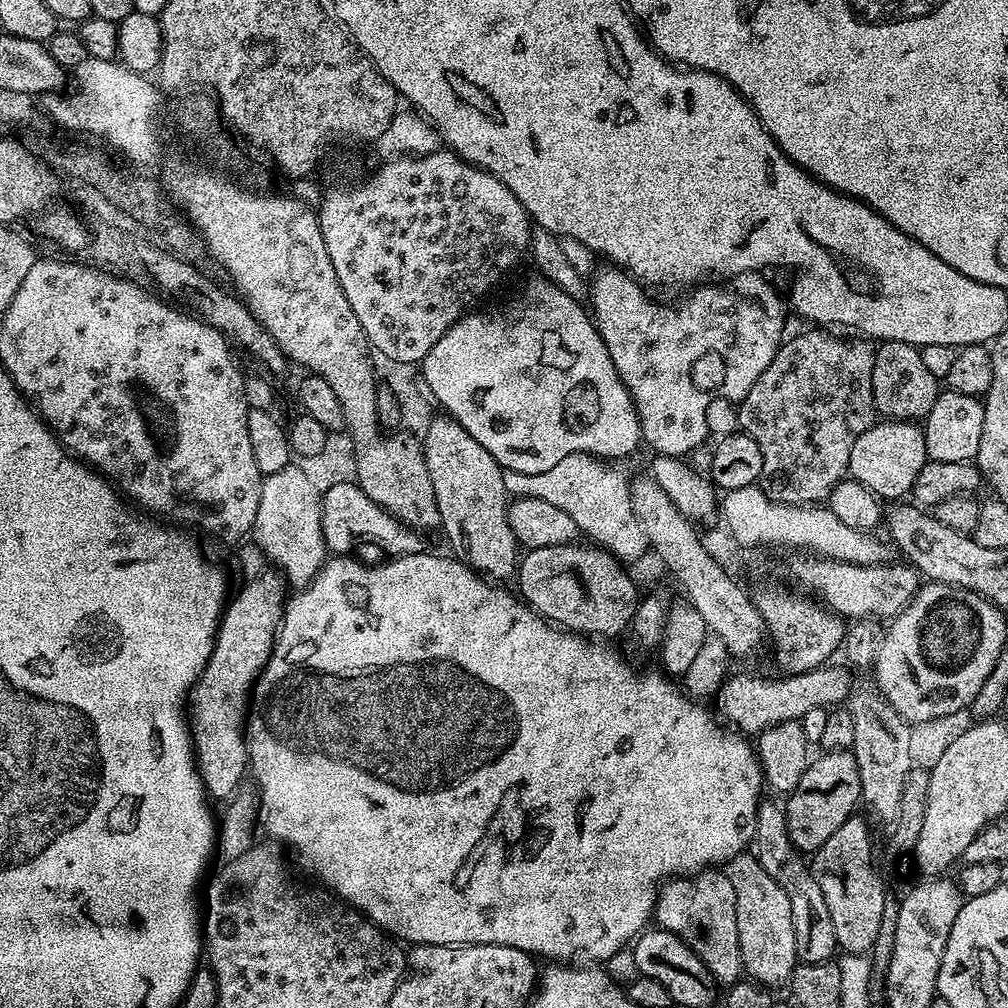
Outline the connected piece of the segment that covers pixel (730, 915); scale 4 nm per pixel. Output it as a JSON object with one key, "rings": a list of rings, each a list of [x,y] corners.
{"rings":[[[705,870],[694,876],[672,878],[659,889],[654,920],[659,927],[682,938],[720,986],[731,986],[744,972],[742,950],[738,942],[738,910],[734,886],[720,870]]]}

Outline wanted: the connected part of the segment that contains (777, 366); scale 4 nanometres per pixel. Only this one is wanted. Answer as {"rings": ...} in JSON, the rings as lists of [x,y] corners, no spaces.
{"rings":[[[828,330],[812,331],[816,332],[800,332],[797,336],[792,337],[789,335],[781,343],[780,349],[774,354],[774,362],[770,362],[770,366],[766,366],[766,370],[762,370],[762,378],[758,378],[758,382],[754,382],[754,386],[750,386],[750,394],[746,394],[746,398],[739,401],[738,404],[738,408],[740,408],[739,431],[745,432],[750,438],[754,438],[754,442],[758,442],[758,446],[762,450],[762,474],[760,475],[760,480],[762,481],[764,493],[780,504],[816,506],[821,502],[827,501],[829,494],[834,490],[834,486],[838,486],[840,481],[848,476],[850,450],[854,450],[854,442],[858,442],[858,438],[862,434],[866,434],[866,430],[870,430],[878,420],[878,413],[874,406],[874,394],[872,393],[872,375],[874,374],[876,348],[864,338],[843,340],[840,336],[831,336],[828,333],[831,331]]]}

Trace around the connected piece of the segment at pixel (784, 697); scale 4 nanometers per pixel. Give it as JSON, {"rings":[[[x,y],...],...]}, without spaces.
{"rings":[[[825,666],[816,668],[813,672],[788,674],[780,678],[784,680],[766,680],[760,676],[729,675],[718,693],[721,712],[719,715],[725,721],[727,721],[726,719],[733,720],[737,724],[733,725],[744,734],[749,734],[748,732],[759,734],[765,732],[770,726],[791,720],[803,721],[804,716],[810,710],[836,706],[847,701],[850,695],[849,669],[832,667]]]}

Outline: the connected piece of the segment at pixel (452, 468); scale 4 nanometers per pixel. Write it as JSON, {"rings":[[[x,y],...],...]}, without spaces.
{"rings":[[[433,417],[428,430],[422,435],[426,468],[436,494],[441,531],[445,532],[451,553],[457,559],[493,581],[504,582],[507,576],[515,577],[518,572],[518,543],[508,521],[510,497],[502,482],[504,469],[455,419],[441,417]]]}

